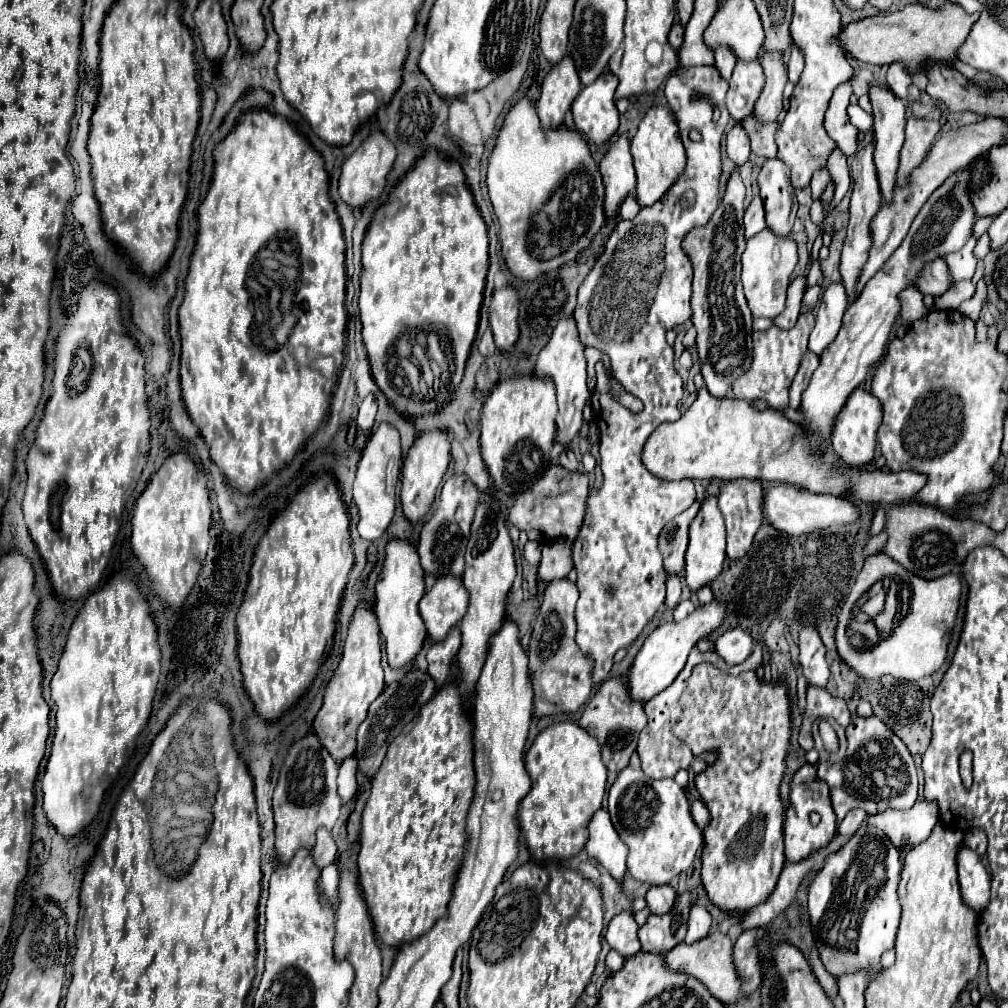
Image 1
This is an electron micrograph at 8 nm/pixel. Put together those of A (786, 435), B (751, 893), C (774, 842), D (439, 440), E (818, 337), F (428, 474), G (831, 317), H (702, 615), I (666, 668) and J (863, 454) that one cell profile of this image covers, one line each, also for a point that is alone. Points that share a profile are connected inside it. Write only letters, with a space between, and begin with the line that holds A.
A
B C
D F
E G
H I
J

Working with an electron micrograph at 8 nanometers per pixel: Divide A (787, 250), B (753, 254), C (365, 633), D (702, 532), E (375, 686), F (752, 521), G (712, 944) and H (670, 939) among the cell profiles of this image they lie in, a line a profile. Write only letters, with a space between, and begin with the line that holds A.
A B
C E
D
F
G
H

